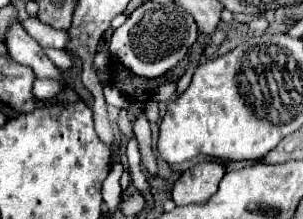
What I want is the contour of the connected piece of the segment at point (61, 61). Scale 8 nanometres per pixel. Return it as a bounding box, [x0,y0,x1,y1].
[47,49,73,71]

